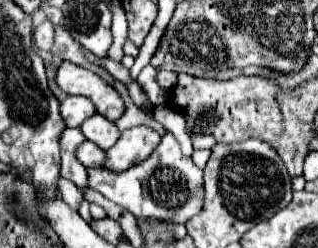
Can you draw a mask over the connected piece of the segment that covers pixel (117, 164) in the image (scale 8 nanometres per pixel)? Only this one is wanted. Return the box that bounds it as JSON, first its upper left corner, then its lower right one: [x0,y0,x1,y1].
[101,126,161,172]

